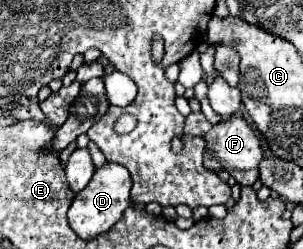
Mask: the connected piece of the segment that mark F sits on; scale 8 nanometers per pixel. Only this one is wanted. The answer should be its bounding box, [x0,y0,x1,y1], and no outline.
[202,116,264,186]

